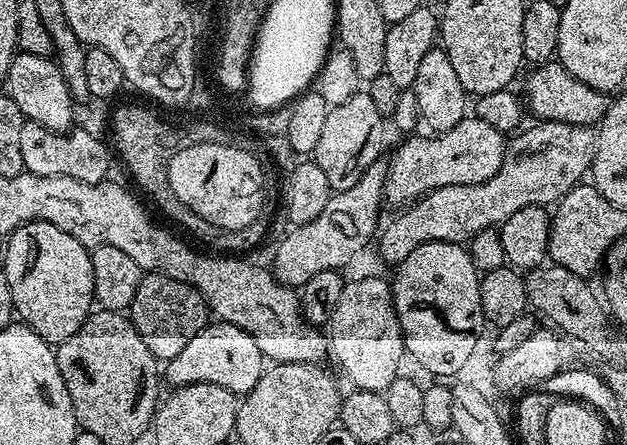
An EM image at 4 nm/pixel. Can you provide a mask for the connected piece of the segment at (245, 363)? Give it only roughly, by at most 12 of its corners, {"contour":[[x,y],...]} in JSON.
{"contour":[[214,320],[165,363],[171,387],[256,388],[256,340]]}

